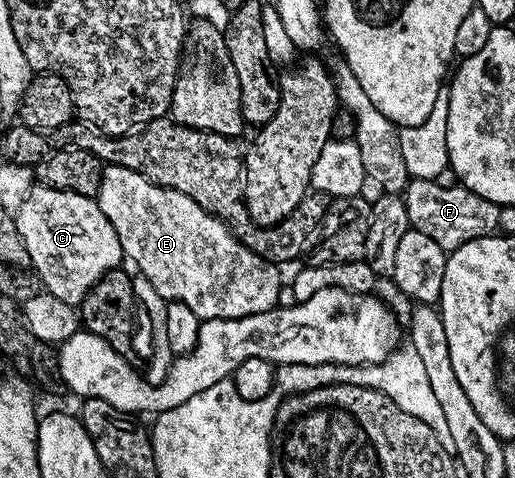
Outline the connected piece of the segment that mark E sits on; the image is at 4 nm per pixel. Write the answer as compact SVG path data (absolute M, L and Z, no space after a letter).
M108 164L103 168L97 199L99 209L105 218L109 218L113 230L117 230L124 257L139 267L136 268L138 275L149 278L163 300L179 300L189 306L200 322L261 314L280 303L279 291L285 288L285 284L279 281L280 269L272 261L262 260L257 253L246 248L222 220L197 206L193 198L177 190L157 186L125 166Z

